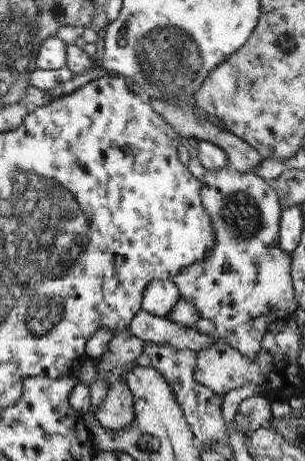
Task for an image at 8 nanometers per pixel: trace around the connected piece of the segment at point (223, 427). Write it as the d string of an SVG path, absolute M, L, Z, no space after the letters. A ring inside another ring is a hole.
M145 343L145 354L151 359L151 367L163 374L165 380L168 380L172 386L176 400L180 402L180 407L184 410L187 422L192 426L192 431L196 433L198 442L207 443L207 445L211 445L213 441L229 443L227 424L221 410L223 395L213 392L211 388L194 380L197 351L183 348L172 350L167 345Z

